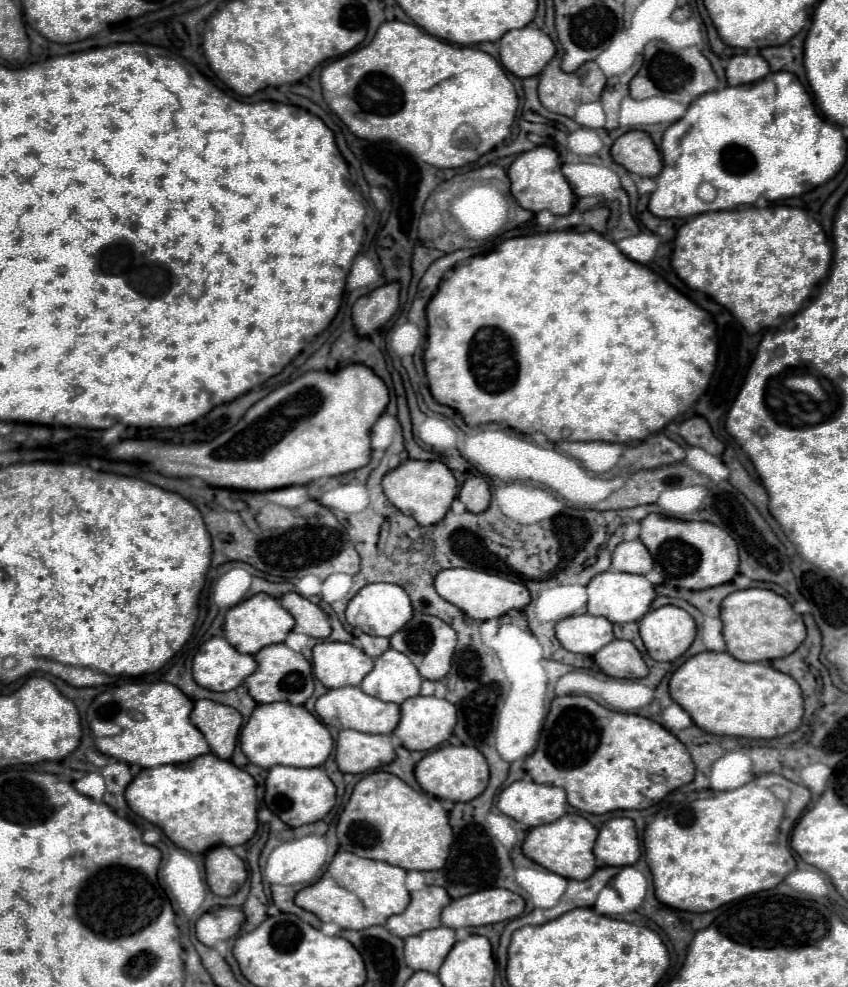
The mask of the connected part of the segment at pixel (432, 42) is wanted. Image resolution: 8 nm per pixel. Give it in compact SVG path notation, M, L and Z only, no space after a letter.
M400 20L384 22L368 46L328 62L320 84L324 102L354 136L370 142L398 142L412 156L436 168L460 168L496 148L510 136L518 110L514 86L490 54L478 48L452 46L426 34L416 24Z

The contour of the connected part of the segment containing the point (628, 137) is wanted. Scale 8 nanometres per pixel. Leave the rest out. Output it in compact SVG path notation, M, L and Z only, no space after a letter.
M632 130L632 132L622 134L614 142L610 154L614 162L624 166L630 174L654 178L662 170L660 152L656 150L656 146L652 144L646 132Z

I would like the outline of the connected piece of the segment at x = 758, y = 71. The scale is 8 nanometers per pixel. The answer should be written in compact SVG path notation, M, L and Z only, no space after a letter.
M738 54L738 56L732 56L726 66L726 78L730 86L750 84L756 80L762 80L768 74L770 74L770 66L762 56Z

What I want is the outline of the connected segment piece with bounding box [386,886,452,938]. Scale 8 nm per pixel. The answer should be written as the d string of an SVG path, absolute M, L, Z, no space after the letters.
M424 886L412 892L412 900L402 914L390 916L386 928L398 938L408 938L430 928L442 926L440 912L452 902L452 898L440 886Z

